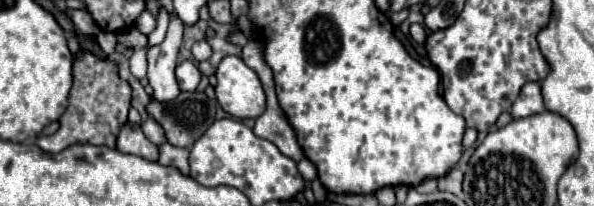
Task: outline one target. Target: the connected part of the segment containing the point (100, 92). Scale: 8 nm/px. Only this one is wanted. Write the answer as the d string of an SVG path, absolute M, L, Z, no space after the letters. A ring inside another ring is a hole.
M79 53L73 63L73 87L69 93L69 107L59 119L61 127L51 137L37 137L35 143L47 153L59 153L77 143L107 145L109 149L115 149L117 133L127 123L129 105L131 89L119 77L115 63L109 59L99 59L91 53Z

